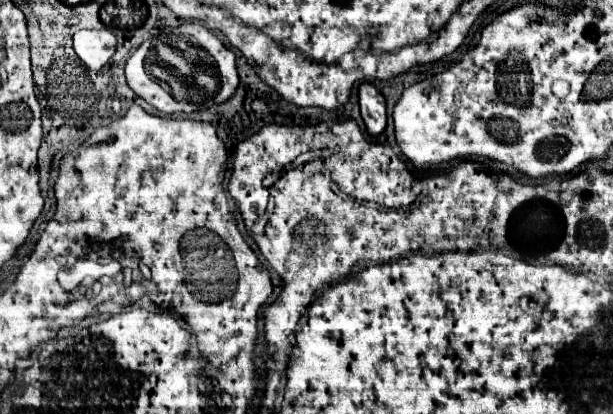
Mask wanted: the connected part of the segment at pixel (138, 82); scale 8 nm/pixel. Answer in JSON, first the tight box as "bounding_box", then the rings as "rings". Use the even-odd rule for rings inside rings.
{"bounding_box":[126,41,198,115],"rings":[[[144,41],[134,53],[132,57],[126,61],[126,81],[130,85],[130,89],[142,97],[146,103],[150,103],[152,107],[156,107],[158,111],[172,115],[172,113],[194,113],[198,111],[198,105],[190,103],[190,101],[178,101],[176,97],[172,97],[170,91],[166,91],[158,79],[154,79],[148,71],[146,71],[146,53],[148,53],[148,41]]]}

